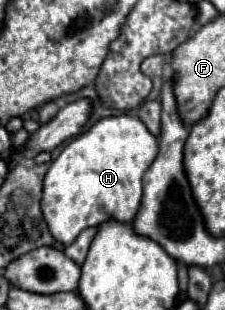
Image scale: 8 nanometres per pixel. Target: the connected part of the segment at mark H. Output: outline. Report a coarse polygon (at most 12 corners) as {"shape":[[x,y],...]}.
{"shape":[[128,114],[72,138],[44,176],[62,246],[130,224],[158,142]]}

